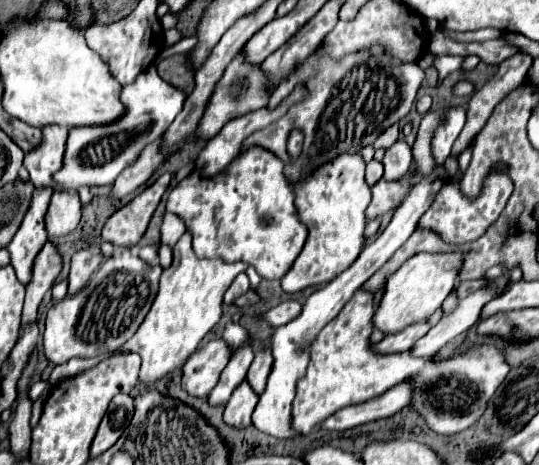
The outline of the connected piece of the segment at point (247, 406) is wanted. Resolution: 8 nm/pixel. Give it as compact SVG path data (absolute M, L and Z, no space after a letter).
M244 381L232 393L232 399L228 401L228 405L224 409L224 423L234 427L234 429L250 427L252 425L250 417L252 417L252 411L256 407L256 401L258 401L258 395L252 391L248 381Z

